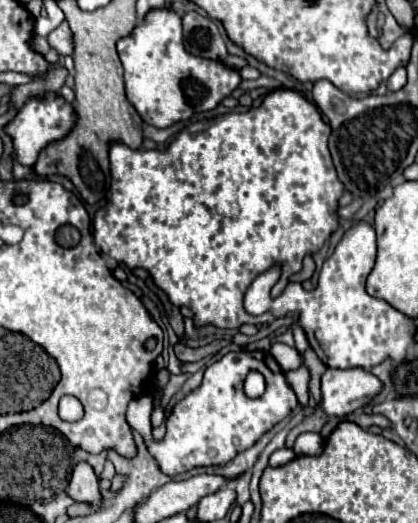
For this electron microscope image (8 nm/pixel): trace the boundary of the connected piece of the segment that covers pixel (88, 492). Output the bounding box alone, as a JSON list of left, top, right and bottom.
[68,462,102,506]

